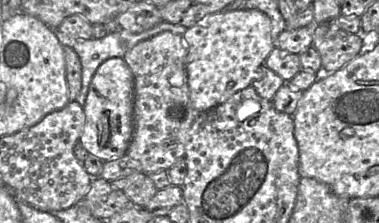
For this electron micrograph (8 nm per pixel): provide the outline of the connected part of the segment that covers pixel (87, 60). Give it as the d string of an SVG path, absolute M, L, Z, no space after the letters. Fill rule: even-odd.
M163 21L141 33L131 33L122 29L115 33L108 33L105 37L100 39L91 38L85 40L82 38L74 38L61 33L58 29L54 30L54 33L63 46L73 48L80 58L82 66L82 85L76 97L76 101L83 107L92 78L98 67L104 61L113 57L123 58L126 52L137 43L164 31L170 31L182 36L186 30L187 28L185 26Z

